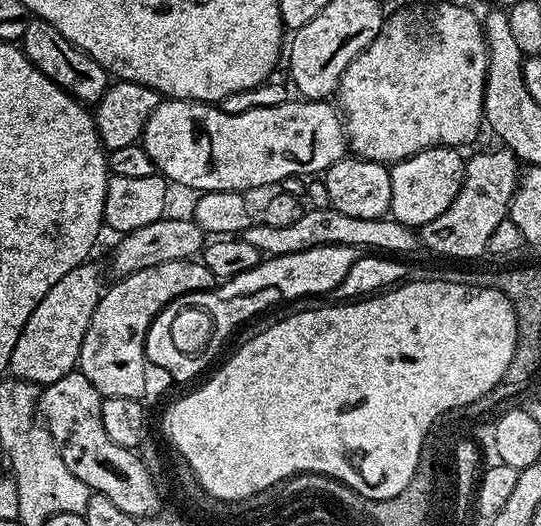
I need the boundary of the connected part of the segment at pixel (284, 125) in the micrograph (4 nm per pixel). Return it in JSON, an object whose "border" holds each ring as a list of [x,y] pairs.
{"border":[[[166,98],[156,106],[152,118],[148,118],[140,143],[148,158],[152,158],[155,169],[171,185],[179,184],[182,188],[191,188],[194,194],[244,193],[250,187],[281,184],[282,180],[293,176],[314,178],[325,173],[326,169],[348,152],[342,113],[329,99],[289,98],[282,105],[245,110],[240,114],[226,114],[219,106],[210,102]]]}

